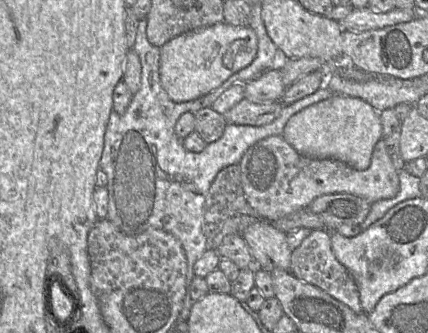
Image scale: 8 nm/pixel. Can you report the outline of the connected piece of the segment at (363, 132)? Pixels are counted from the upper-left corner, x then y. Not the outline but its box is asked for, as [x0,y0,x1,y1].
[282,94,382,170]

